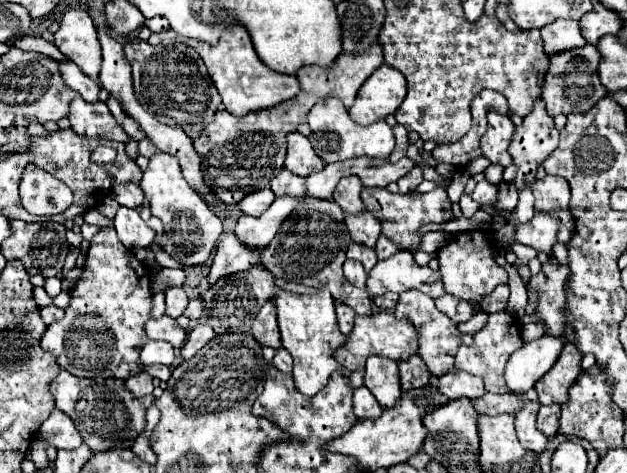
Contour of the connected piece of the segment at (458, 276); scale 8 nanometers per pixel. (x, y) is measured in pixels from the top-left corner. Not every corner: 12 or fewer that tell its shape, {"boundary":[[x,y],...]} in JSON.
{"boundary":[[484,231],[438,249],[446,293],[476,303],[508,271]]}

